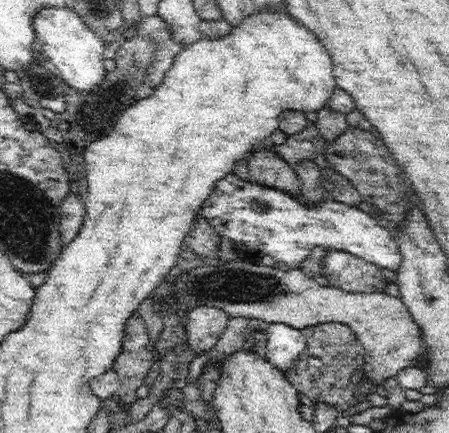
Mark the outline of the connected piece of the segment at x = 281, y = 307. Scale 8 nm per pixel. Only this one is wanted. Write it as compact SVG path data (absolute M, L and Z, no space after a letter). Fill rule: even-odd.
M243 258L225 261L218 265L194 268L184 266L182 275L175 279L175 282L176 287L172 289L172 293L164 291L164 293L158 293L160 297L154 295L158 313L162 307L160 303L164 303L172 311L178 311L178 309L192 311L200 306L219 307L230 317L262 319L269 324L285 323L297 330L330 321L348 325L363 345L366 355L366 366L361 370L363 381L356 385L356 395L364 399L370 393L376 393L376 386L384 385L386 379L396 376L401 369L412 366L422 370L428 365L428 352L426 352L426 346L422 344L420 326L412 320L401 297L395 297L386 292L348 292L334 286L321 286L298 268L282 271L276 266L263 265L259 263L259 260L248 262Z

